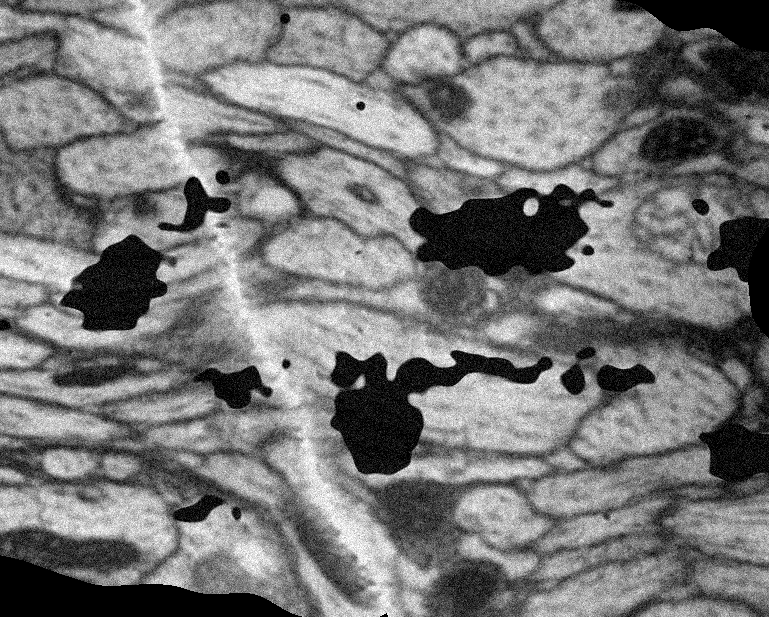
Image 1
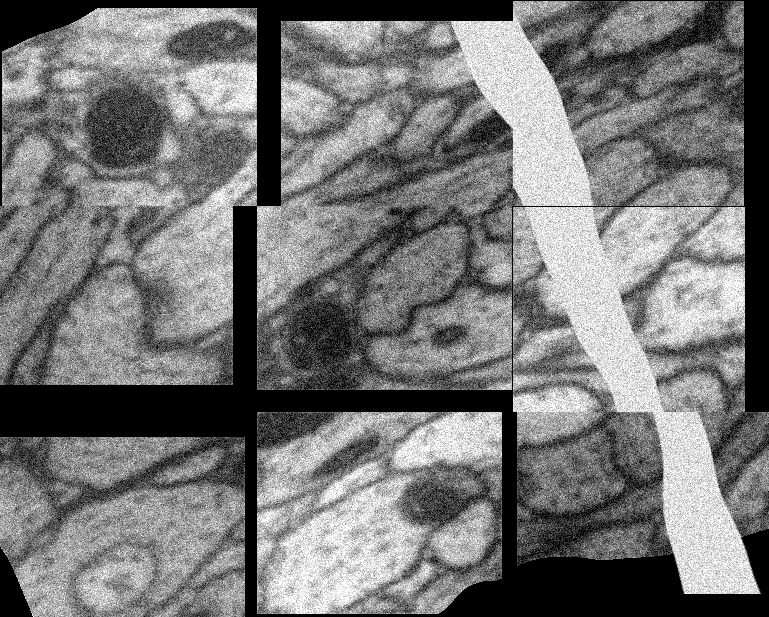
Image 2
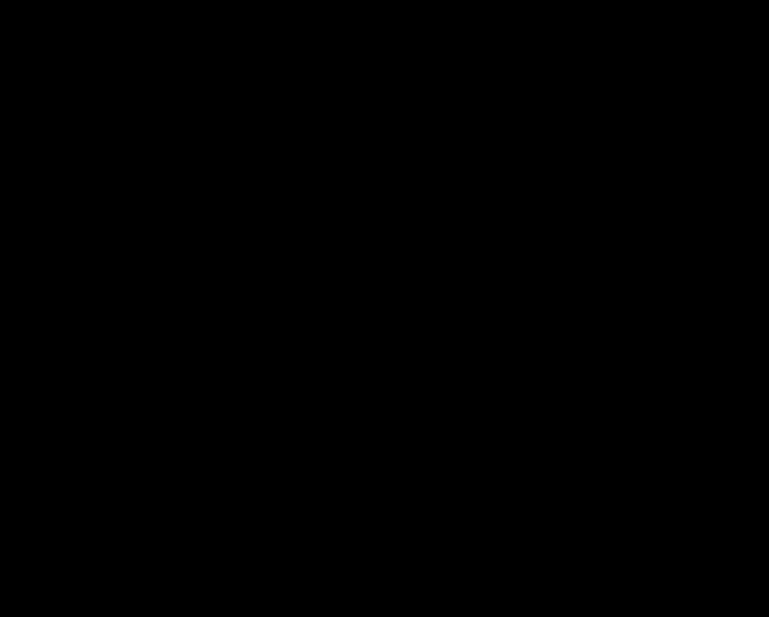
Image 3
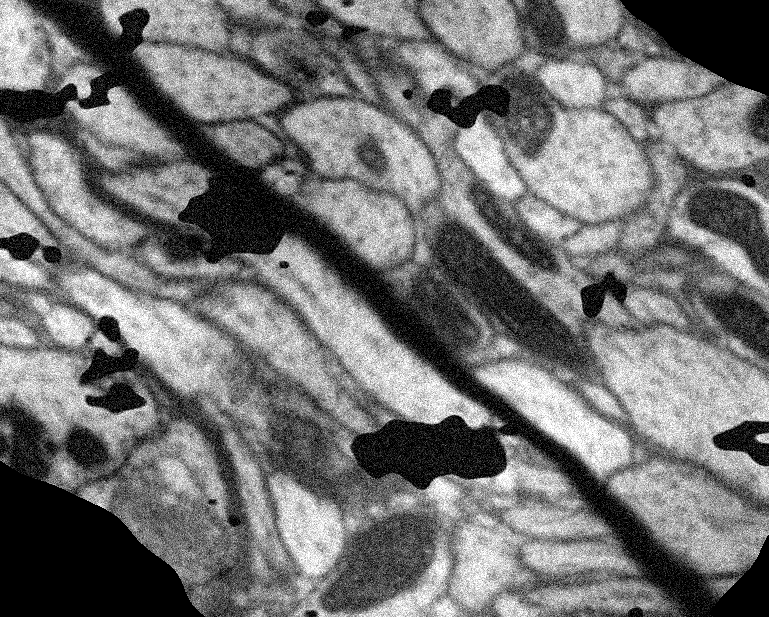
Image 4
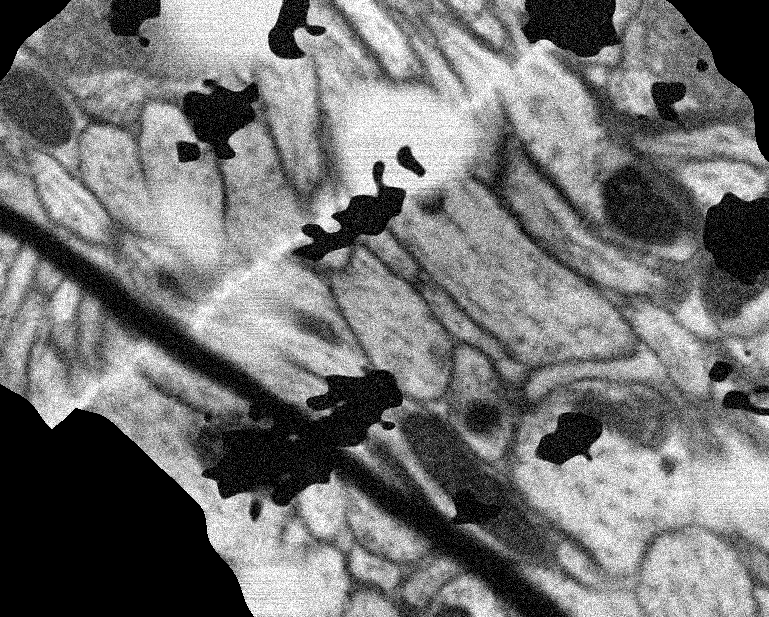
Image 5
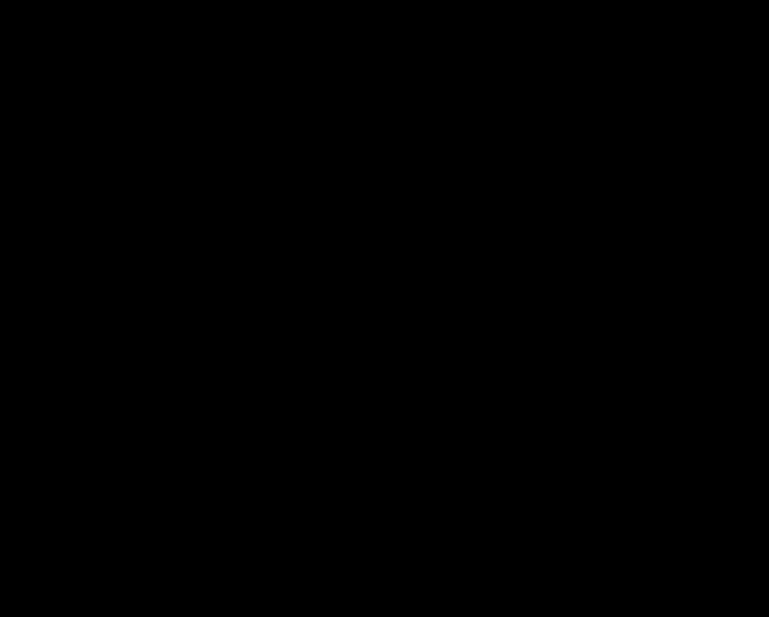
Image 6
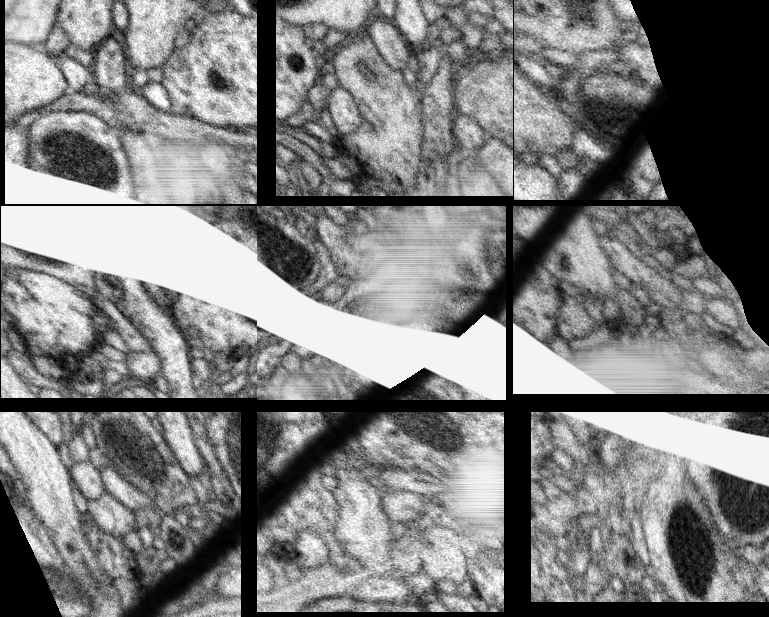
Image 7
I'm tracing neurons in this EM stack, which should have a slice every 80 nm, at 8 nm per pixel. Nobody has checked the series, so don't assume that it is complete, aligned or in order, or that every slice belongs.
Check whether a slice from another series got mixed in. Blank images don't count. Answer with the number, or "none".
7

